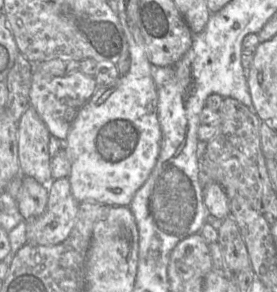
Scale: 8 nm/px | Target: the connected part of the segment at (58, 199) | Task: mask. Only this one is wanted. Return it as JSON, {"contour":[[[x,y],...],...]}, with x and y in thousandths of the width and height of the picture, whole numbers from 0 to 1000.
{"contour":[[[245,610],[188,616],[166,719],[97,760],[94,836],[191,842],[227,829],[260,791],[289,695],[256,661]]]}

